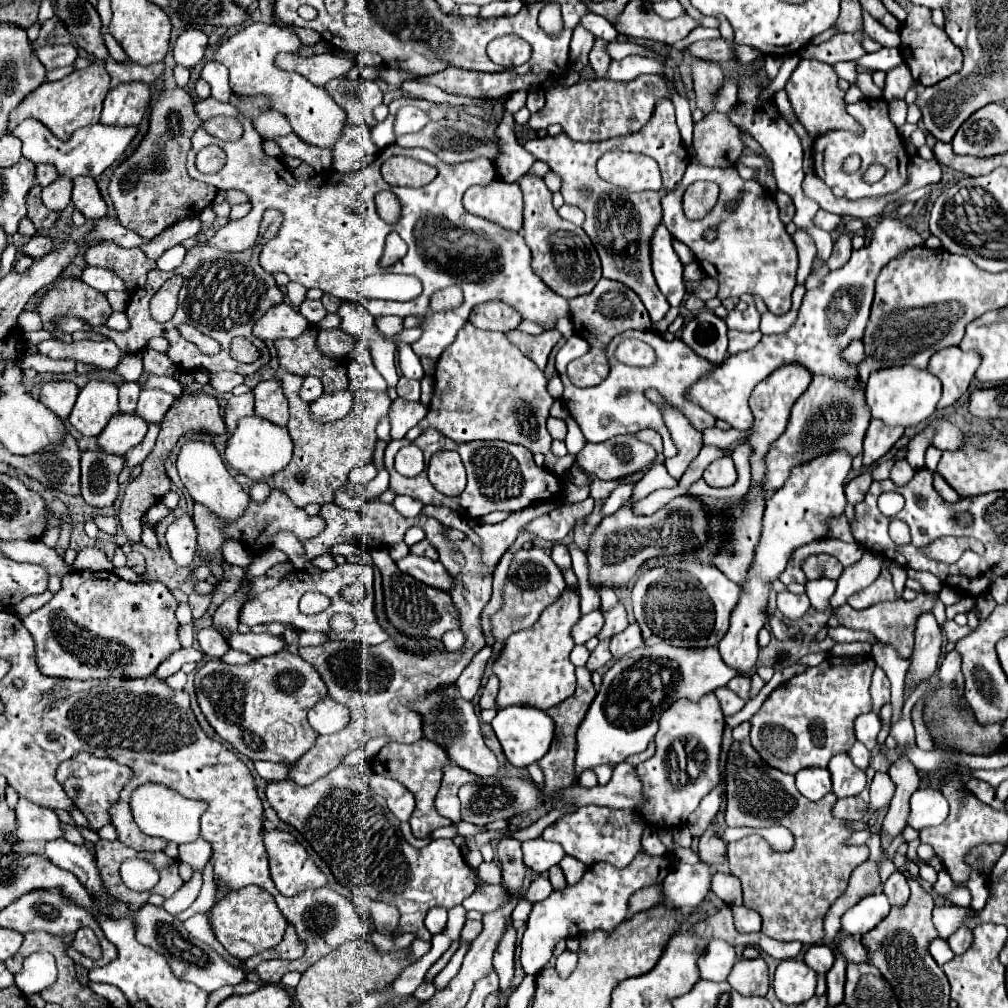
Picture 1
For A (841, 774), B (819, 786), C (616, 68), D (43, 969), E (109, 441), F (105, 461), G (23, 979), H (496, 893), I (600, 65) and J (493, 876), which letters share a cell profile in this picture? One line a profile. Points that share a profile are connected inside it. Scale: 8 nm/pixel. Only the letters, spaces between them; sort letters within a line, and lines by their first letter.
A
B
C
D G
E
F
H
I
J

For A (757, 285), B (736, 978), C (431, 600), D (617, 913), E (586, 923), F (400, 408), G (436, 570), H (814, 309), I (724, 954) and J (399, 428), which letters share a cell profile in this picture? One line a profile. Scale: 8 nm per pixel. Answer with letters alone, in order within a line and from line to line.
A
B
C
D E
F J
G
H
I

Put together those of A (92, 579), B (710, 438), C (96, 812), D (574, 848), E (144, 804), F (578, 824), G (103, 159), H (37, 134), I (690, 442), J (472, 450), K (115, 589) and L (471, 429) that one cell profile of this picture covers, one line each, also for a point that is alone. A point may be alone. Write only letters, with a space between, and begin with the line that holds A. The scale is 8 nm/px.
A K
B
C
D F
E
G H
I
J
L

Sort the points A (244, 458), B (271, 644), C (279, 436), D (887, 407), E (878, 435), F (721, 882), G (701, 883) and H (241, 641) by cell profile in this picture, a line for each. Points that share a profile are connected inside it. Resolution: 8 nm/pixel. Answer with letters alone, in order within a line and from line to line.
A C
B H
D
E
F
G

